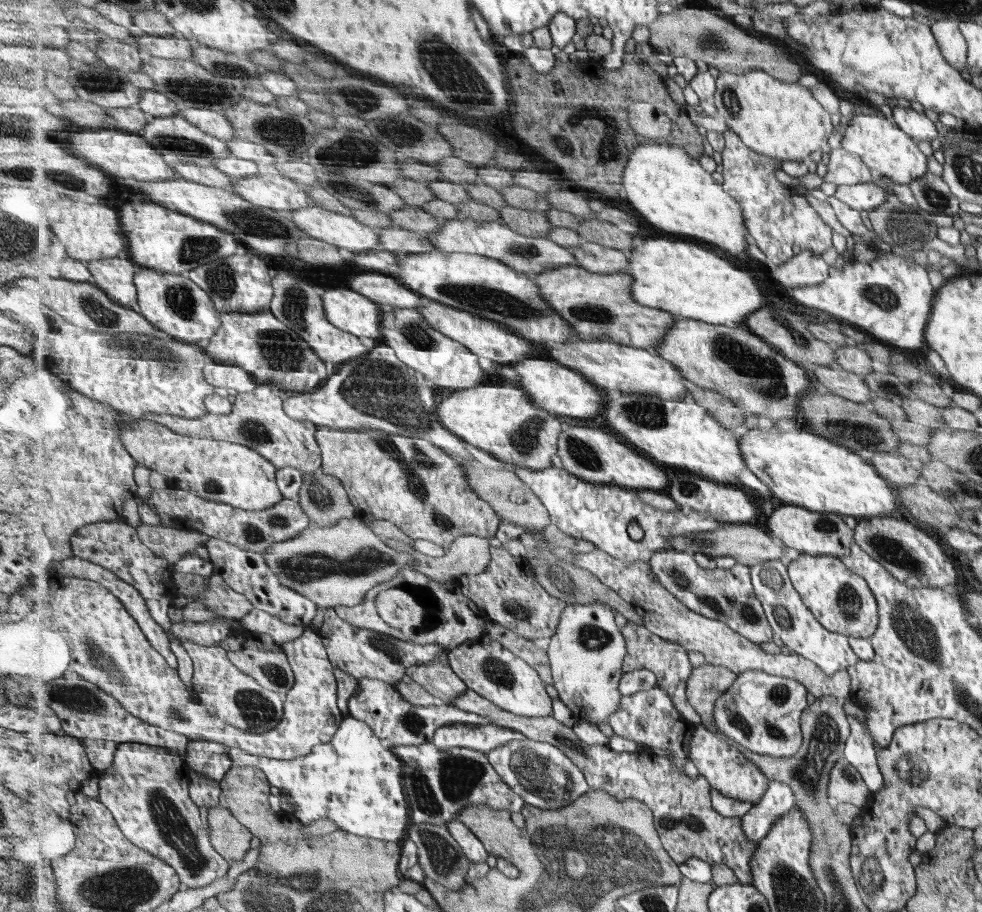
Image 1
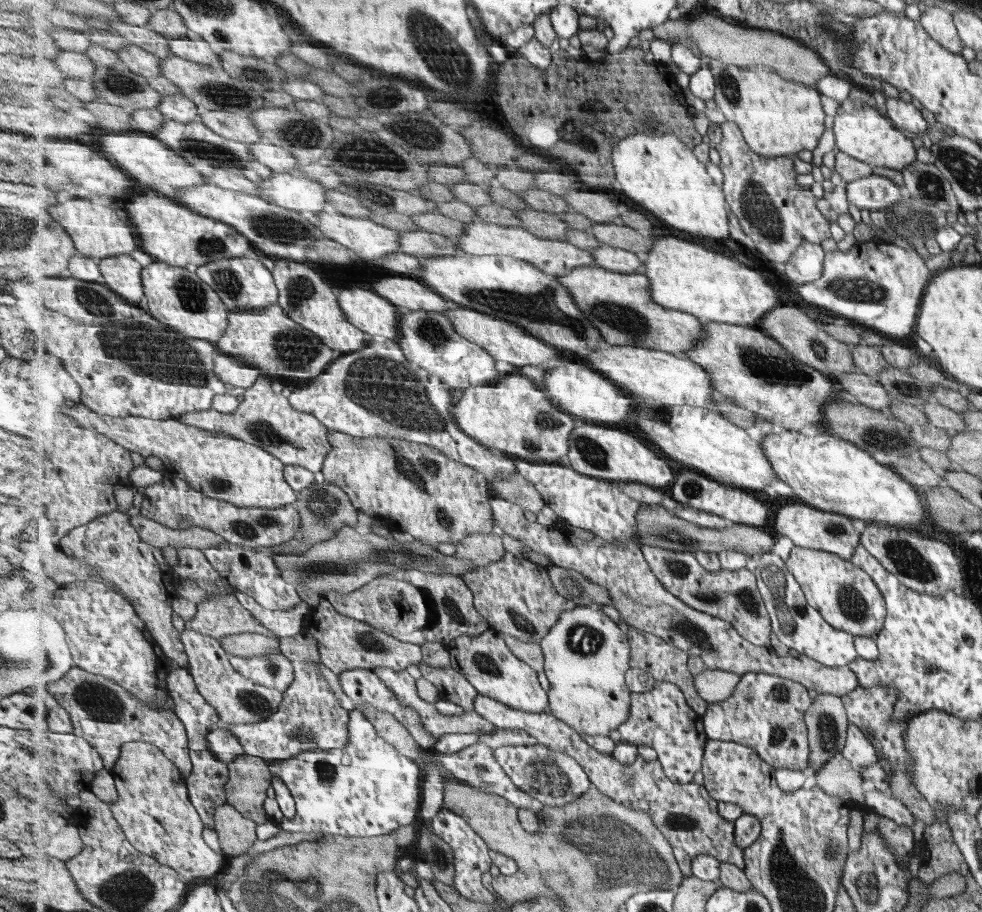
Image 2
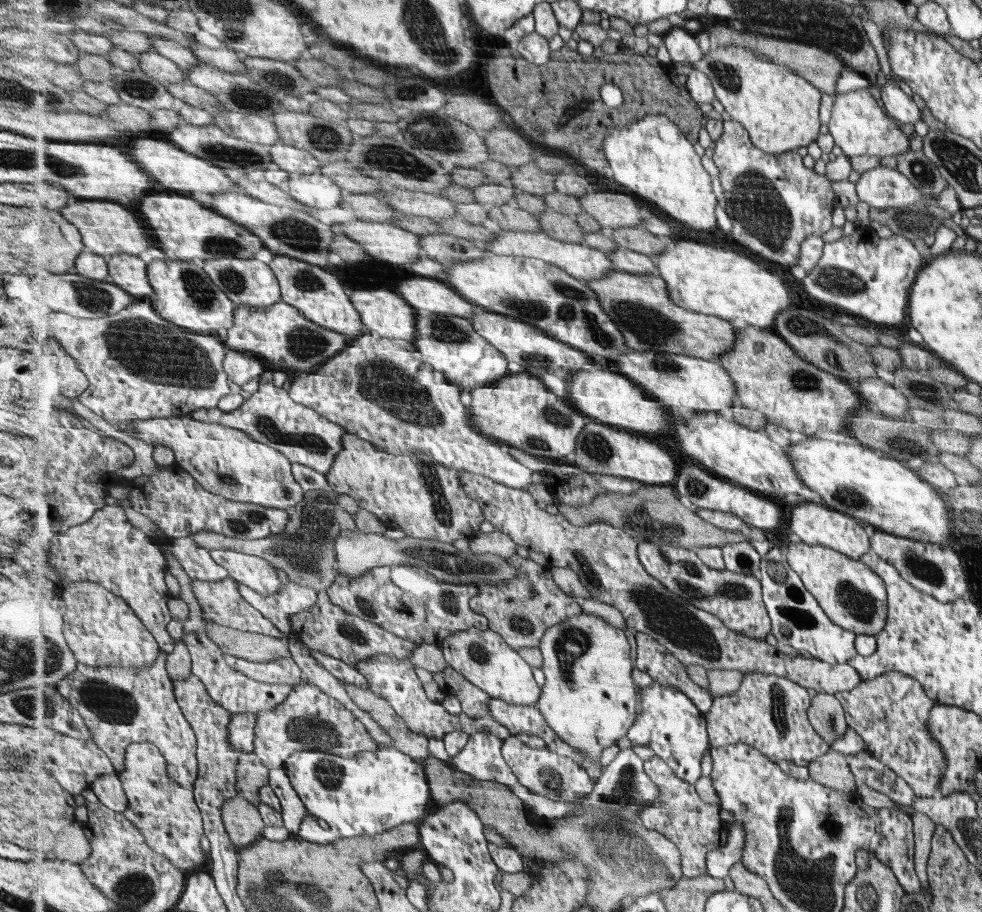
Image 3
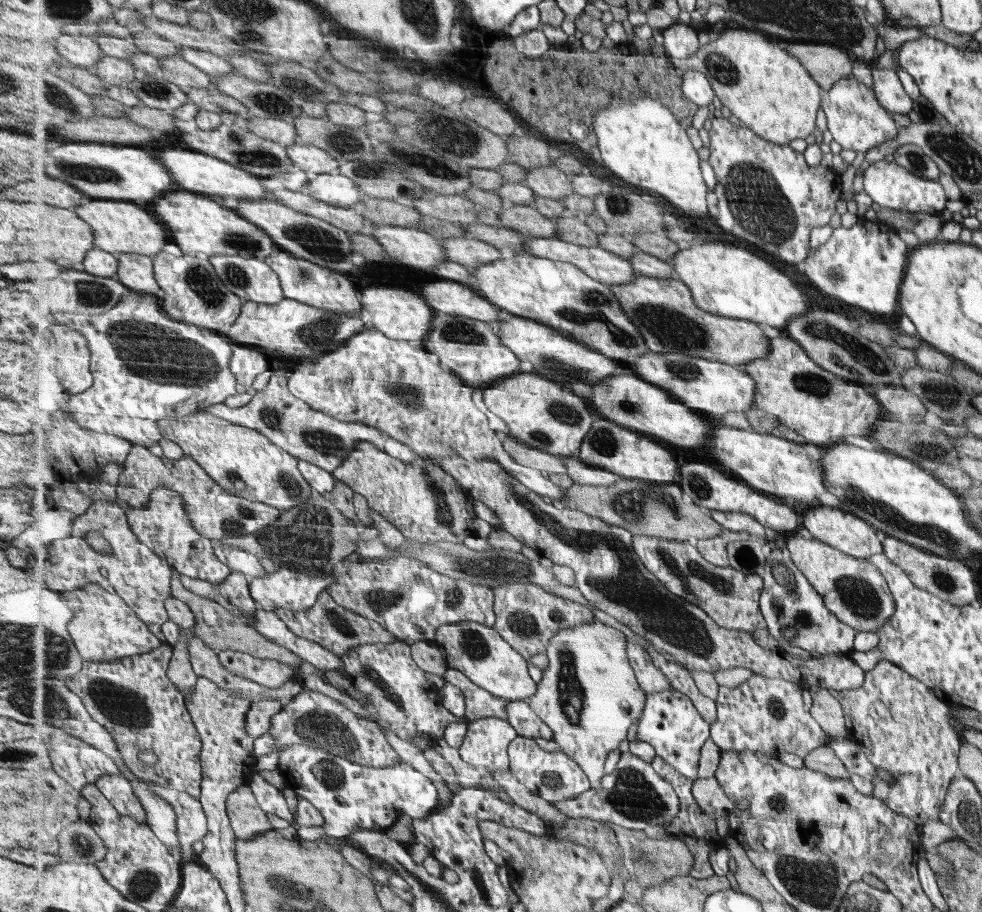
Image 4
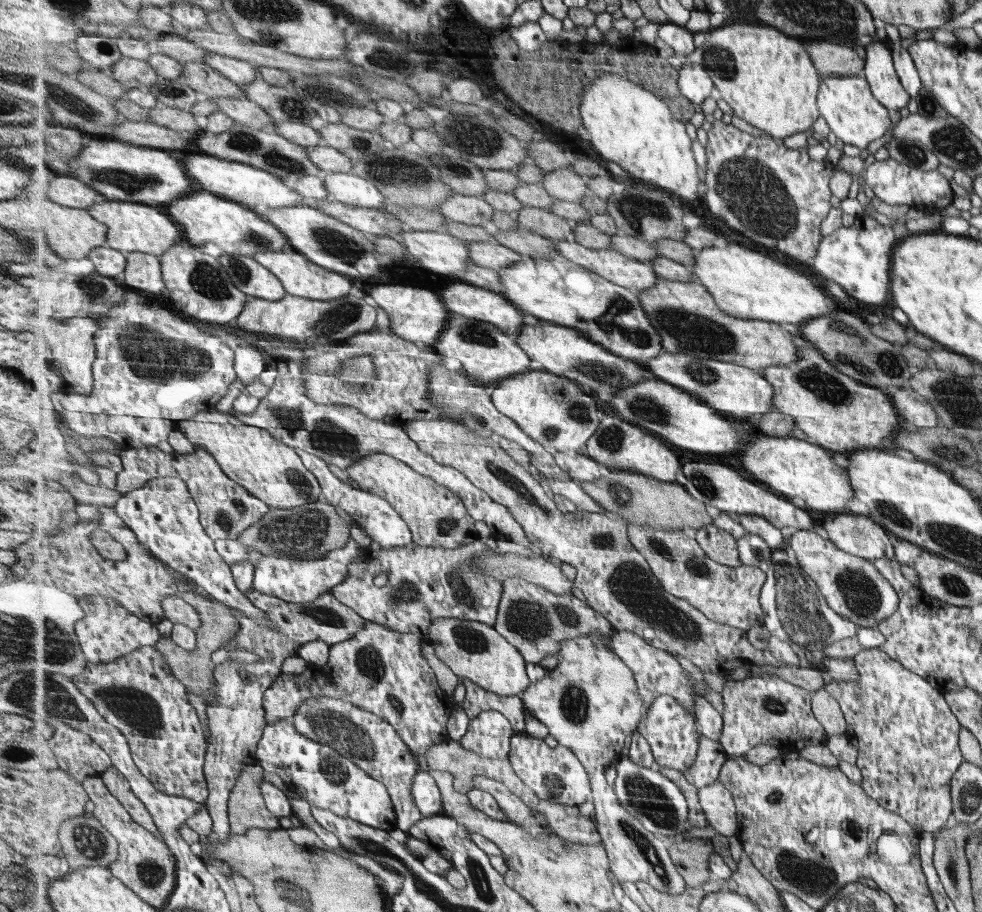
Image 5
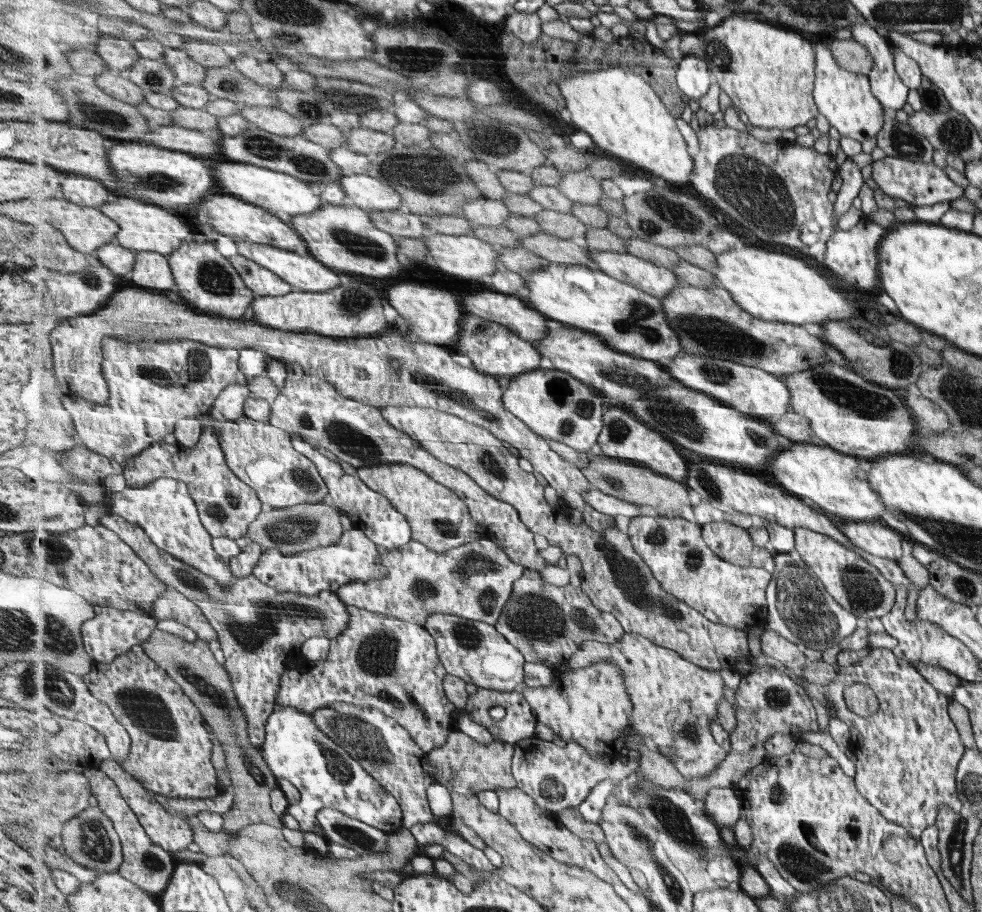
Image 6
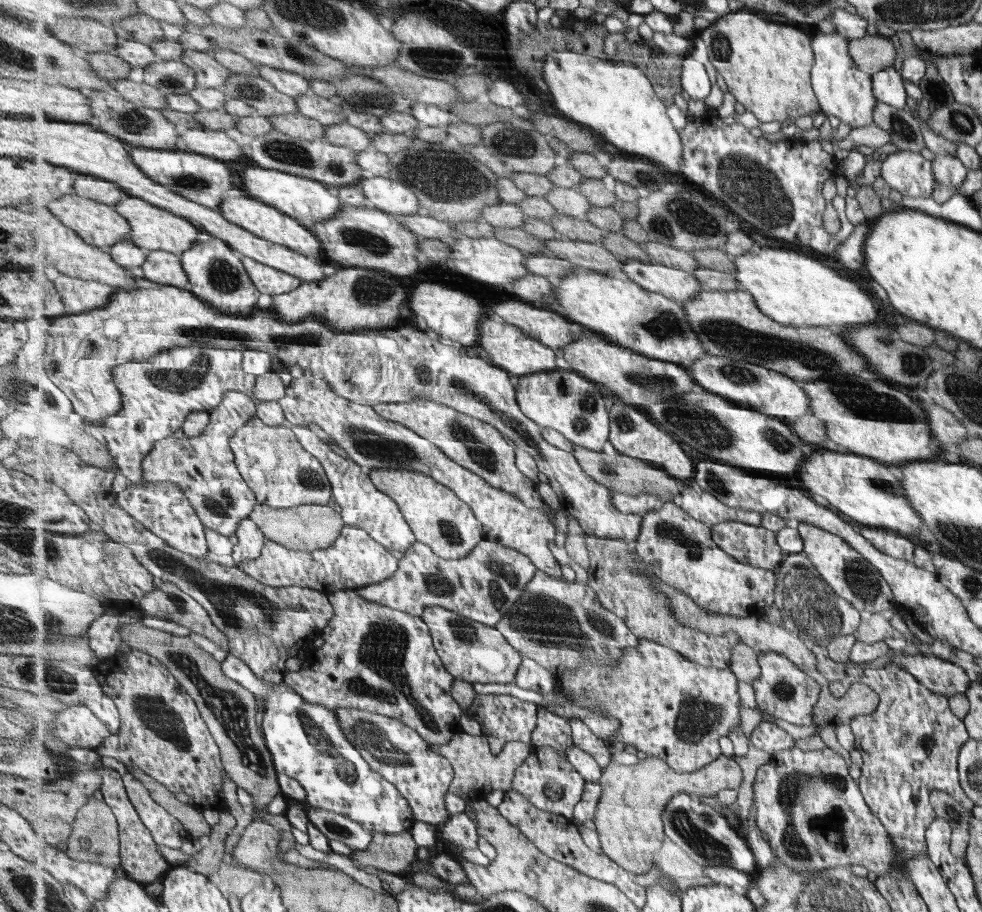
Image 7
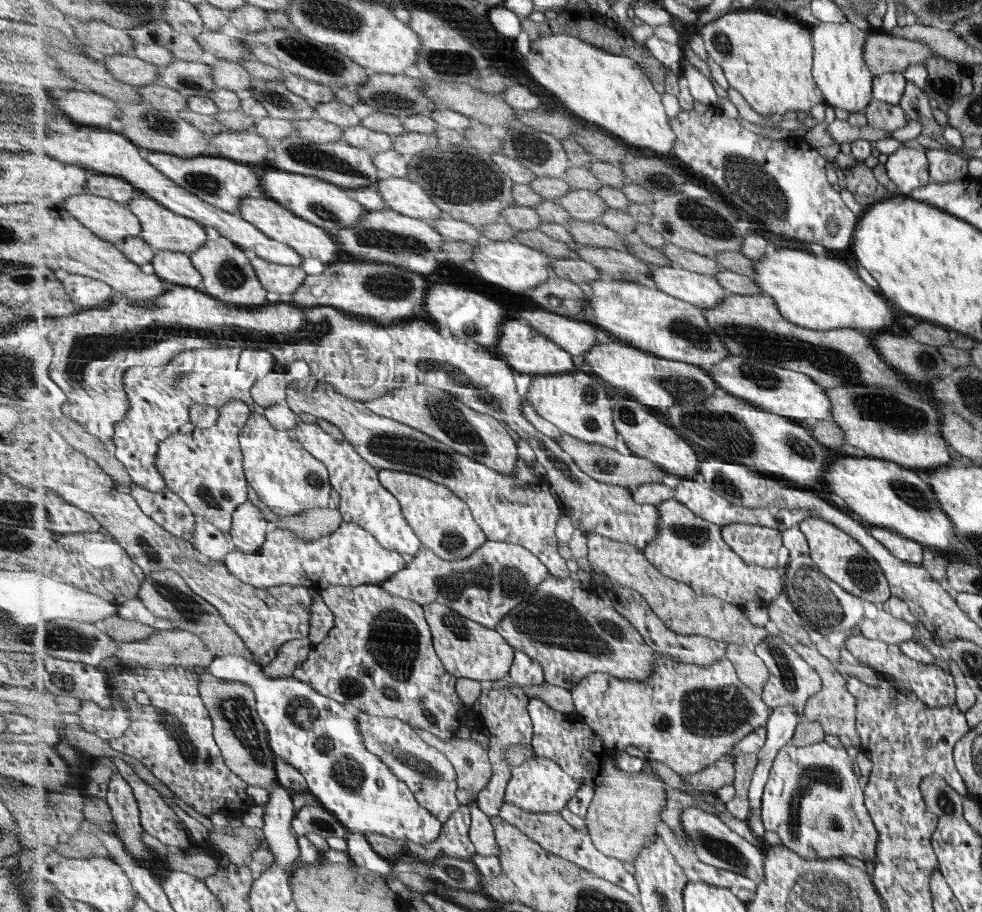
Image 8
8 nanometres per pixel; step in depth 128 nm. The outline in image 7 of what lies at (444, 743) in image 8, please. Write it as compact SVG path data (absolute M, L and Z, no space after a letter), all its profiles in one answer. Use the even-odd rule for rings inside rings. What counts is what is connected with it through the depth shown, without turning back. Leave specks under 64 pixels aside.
M463 733L455 734L452 740L444 745L435 745L434 749L448 758L454 766L456 775L450 792L459 795L467 801L484 799L493 790L506 792L511 790L516 769L520 767L531 753L532 744L529 742L507 742L503 750L495 756L486 735L473 736Z

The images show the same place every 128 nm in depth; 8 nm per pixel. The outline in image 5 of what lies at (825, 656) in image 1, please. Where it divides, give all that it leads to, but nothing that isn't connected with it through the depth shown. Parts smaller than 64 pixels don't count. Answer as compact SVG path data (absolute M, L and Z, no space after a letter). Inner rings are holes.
M790 544L774 549L771 562L771 568L767 572L769 578L761 594L761 606L763 612L766 612L765 626L771 630L771 634L808 651L825 650L838 640L858 634L861 627L829 606L818 583L802 568Z

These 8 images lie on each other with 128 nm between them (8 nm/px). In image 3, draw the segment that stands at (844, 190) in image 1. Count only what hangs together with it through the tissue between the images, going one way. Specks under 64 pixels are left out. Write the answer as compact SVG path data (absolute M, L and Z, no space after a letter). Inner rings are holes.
M881 165L861 174L855 188L859 200L877 209L909 207L919 202L937 206L937 198L917 190L901 171Z

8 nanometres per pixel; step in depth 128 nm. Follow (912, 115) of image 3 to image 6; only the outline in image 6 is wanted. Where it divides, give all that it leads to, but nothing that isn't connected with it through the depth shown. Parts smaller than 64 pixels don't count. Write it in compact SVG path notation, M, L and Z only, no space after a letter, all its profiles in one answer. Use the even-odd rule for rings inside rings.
M855 22L851 32L854 40L863 44L874 58L874 69L868 74L873 94L884 108L899 110L905 104L907 86L899 74L895 74L891 44L885 37L879 36L871 23Z

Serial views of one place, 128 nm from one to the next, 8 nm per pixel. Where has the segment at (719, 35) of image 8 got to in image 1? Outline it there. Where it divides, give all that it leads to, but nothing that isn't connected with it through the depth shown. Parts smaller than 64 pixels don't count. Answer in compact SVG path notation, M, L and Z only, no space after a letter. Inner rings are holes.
M757 69L745 74L735 74L731 71L719 72L716 78L718 82L714 102L720 116L724 118L727 126L733 129L743 139L751 150L776 158L779 160L797 160L805 162L807 156L815 150L829 151L829 137L833 134L833 122L831 114L817 102L810 88L800 82L786 83L770 75L767 71Z

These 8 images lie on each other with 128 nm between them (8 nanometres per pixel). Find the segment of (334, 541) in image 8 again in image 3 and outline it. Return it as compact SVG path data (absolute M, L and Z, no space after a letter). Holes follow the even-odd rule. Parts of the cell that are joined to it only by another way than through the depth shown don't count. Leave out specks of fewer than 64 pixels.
M237 582L239 594L247 599L265 618L268 618L283 633L292 634L292 616L311 609L318 601L315 588L288 582L275 596L261 596L253 588Z

